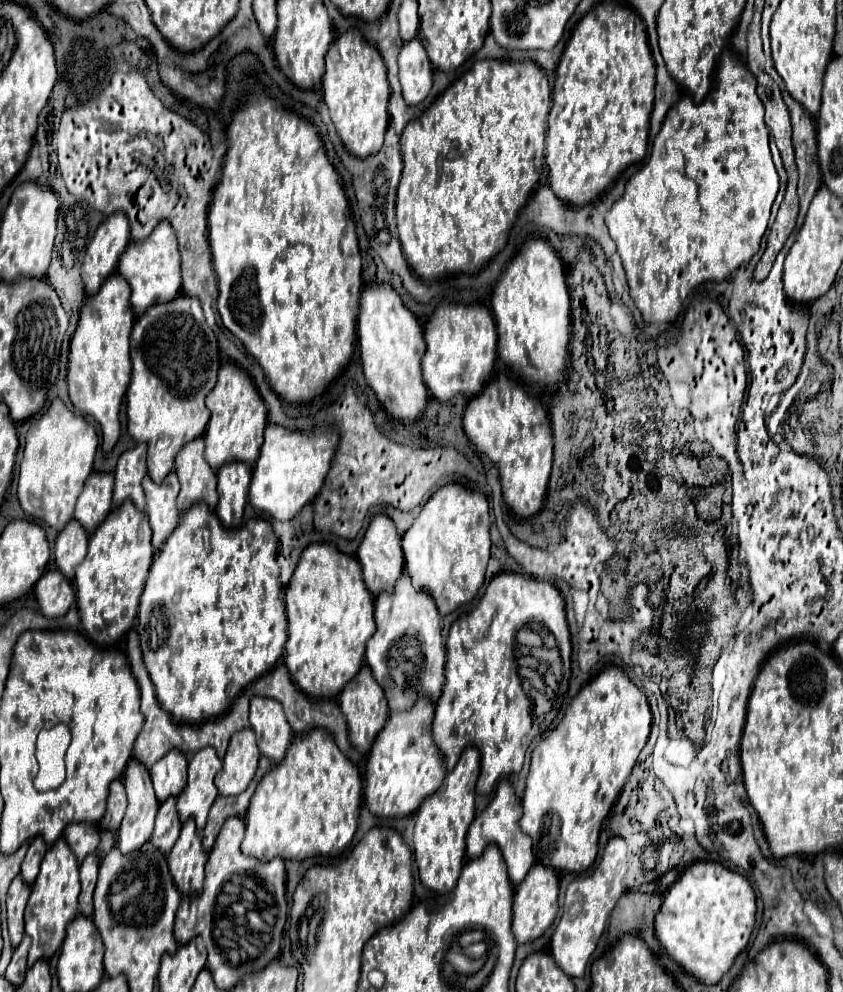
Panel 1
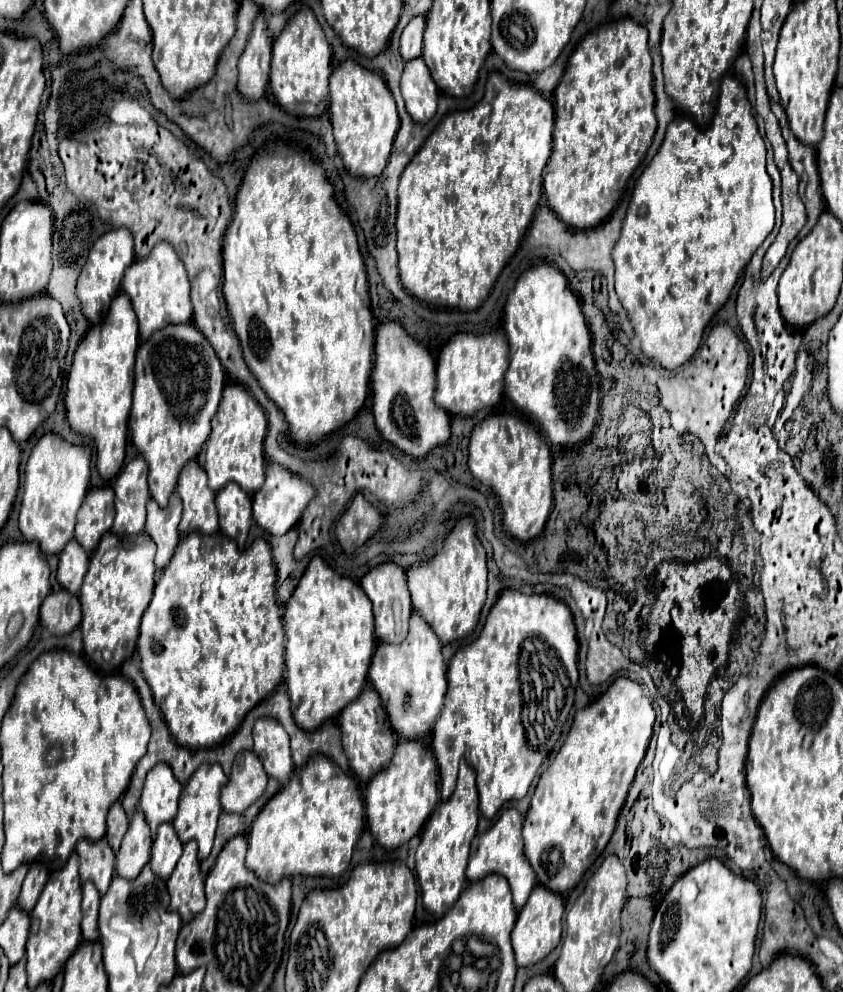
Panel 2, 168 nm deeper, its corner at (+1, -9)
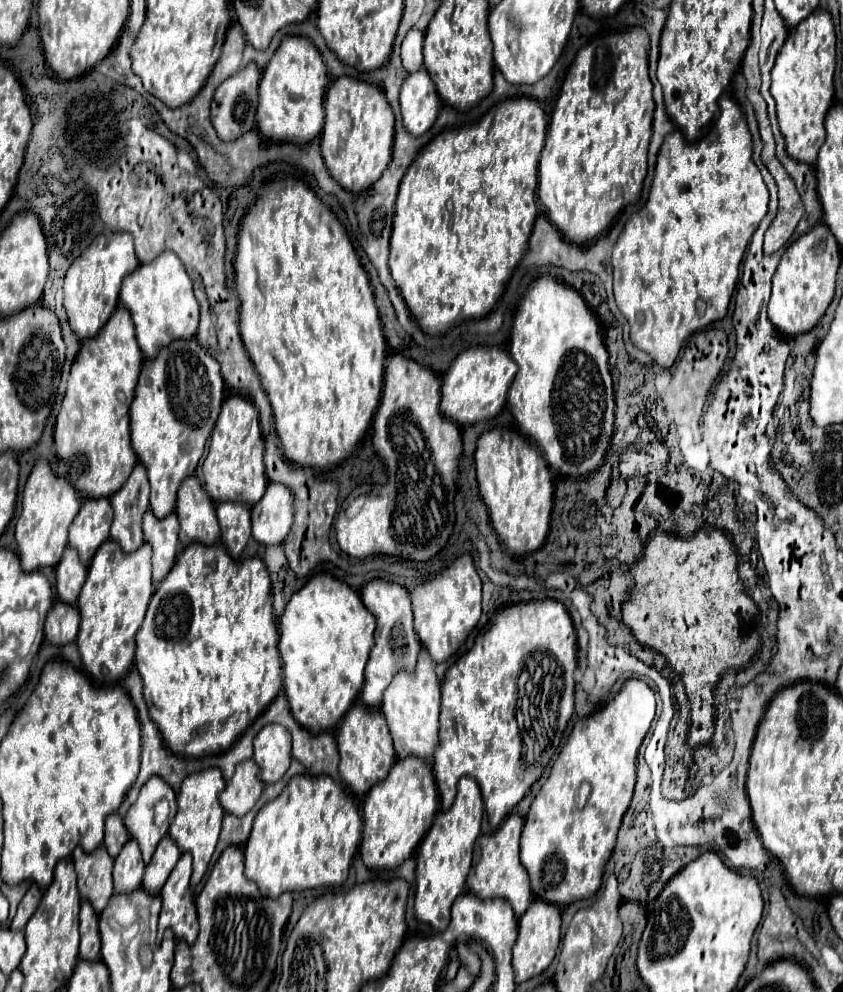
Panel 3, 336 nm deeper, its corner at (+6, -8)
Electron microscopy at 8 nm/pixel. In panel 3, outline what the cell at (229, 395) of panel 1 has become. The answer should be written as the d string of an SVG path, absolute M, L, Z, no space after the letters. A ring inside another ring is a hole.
M233 395L223 401L219 419L211 433L209 453L203 463L205 489L213 501L257 503L267 487L263 465L263 437L259 429L259 411L245 397Z

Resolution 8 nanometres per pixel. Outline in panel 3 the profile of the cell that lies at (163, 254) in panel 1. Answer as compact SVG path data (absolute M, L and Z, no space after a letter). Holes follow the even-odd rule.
M163 251L151 263L141 263L141 267L137 267L129 279L127 276L123 279L121 303L131 311L135 337L147 359L153 359L157 347L163 347L173 339L189 339L197 331L199 303L193 295L193 285L181 259L171 251Z

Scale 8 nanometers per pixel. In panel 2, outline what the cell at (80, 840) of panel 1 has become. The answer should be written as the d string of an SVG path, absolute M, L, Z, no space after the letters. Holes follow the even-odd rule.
M102 838L98 842L80 840L76 844L76 854L80 856L80 878L82 882L92 882L100 894L106 894L114 878L114 850Z

